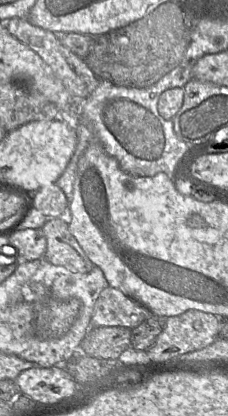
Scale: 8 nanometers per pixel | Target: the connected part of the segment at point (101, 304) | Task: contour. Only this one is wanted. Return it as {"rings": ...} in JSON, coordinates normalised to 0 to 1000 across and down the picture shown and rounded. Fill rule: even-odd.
{"rings":[[[474,688],[417,726],[399,786],[548,786],[579,793],[667,757],[610,726]]]}

